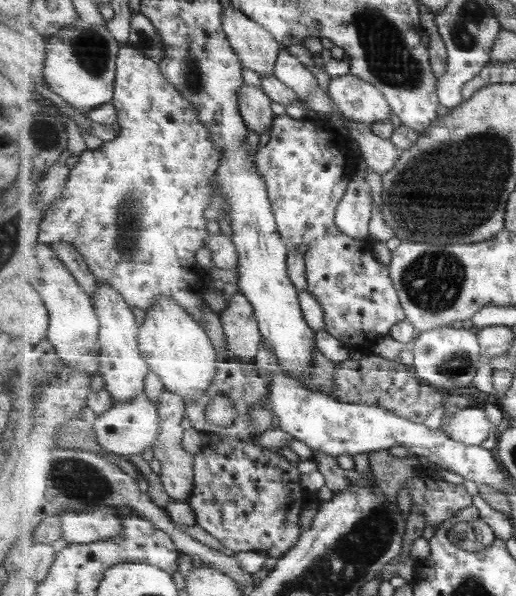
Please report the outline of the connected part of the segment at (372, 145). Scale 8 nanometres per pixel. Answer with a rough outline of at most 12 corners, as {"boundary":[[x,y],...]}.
{"boundary":[[339,109],[370,170],[382,176],[403,151]]}

